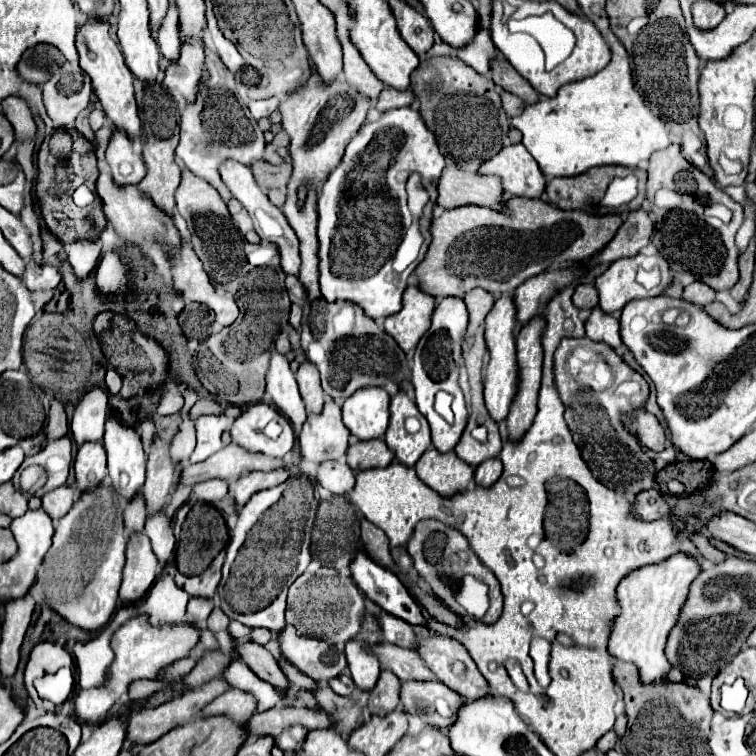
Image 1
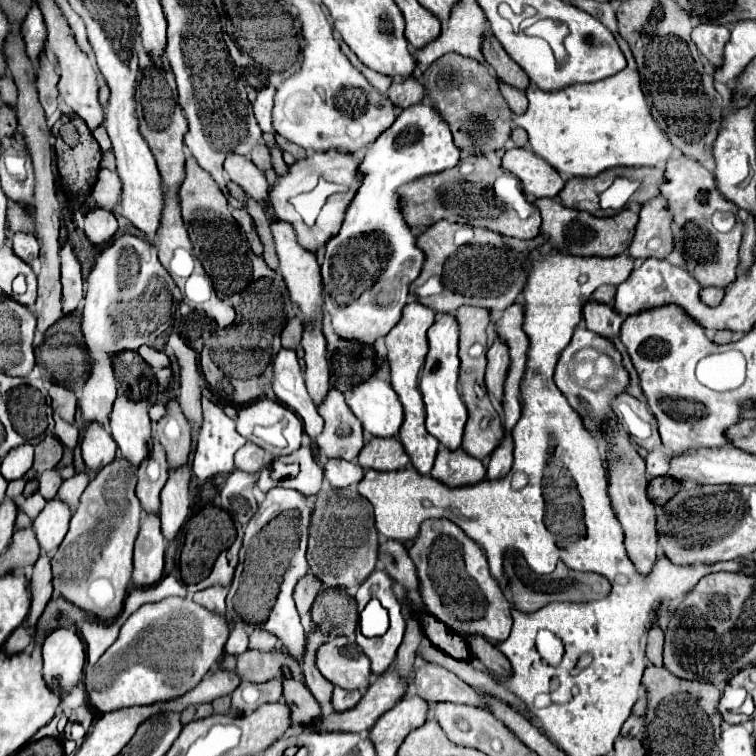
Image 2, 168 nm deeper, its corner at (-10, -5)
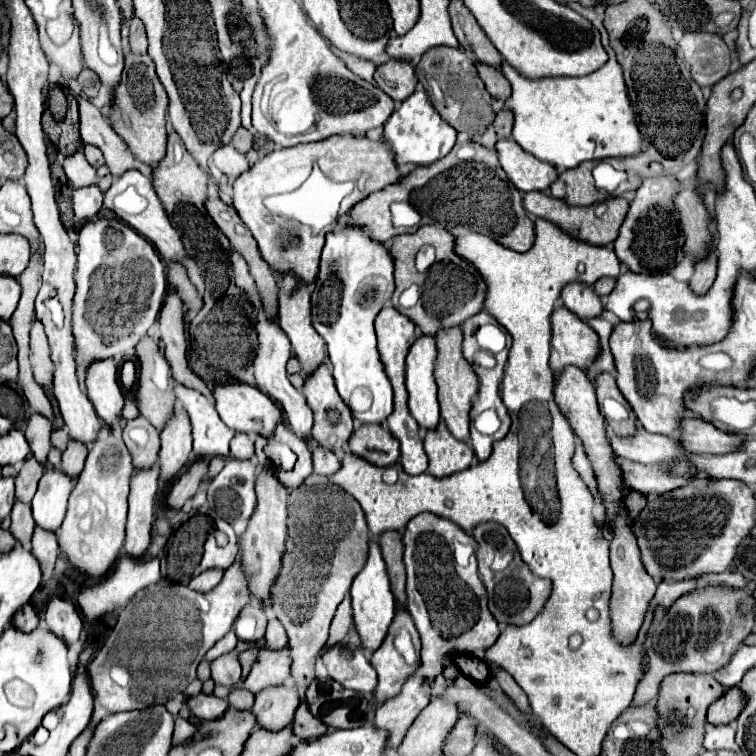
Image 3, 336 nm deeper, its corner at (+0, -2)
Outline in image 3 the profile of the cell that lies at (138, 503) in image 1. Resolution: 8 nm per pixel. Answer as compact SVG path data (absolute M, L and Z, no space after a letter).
M138 416L134 420L128 420L122 432L122 438L132 454L134 468L150 468L158 460L160 452L160 432L144 420L144 416Z

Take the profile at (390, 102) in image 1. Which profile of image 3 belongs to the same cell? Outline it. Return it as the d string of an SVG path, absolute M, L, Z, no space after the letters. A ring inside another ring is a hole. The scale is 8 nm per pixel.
M388 60L384 64L378 66L376 70L376 84L394 100L394 102L402 102L406 100L414 90L416 90L416 74L414 74L414 66L410 60ZM388 82L394 82L396 88L388 86Z

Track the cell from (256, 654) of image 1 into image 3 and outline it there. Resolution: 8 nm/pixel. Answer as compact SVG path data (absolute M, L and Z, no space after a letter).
M302 702L300 708L296 710L296 718L294 718L292 728L294 728L294 734L302 740L316 740L316 738L324 736L324 732L328 732L328 726L324 726L318 718L314 718L308 712L306 702Z

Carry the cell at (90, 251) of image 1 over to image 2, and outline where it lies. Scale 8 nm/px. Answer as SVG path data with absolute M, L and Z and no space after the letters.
M92 209L84 215L84 233L92 245L104 245L112 241L118 231L118 221L112 211Z

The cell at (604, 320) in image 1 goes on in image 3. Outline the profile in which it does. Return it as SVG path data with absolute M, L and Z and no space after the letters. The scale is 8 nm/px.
M570 282L570 284L566 284L562 288L560 296L562 296L564 306L570 312L574 312L576 316L580 316L582 320L600 316L602 310L604 310L600 298L594 292L594 288L588 286L588 284L582 284L582 282Z

